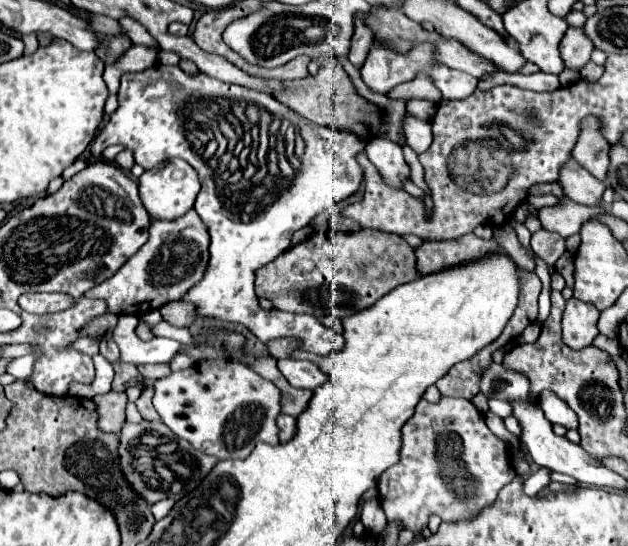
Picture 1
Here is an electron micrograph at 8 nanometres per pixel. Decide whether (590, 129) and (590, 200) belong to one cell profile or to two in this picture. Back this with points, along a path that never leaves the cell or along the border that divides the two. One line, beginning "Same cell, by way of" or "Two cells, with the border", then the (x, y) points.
Two cells, with the border (572, 157), (585, 170), (587, 170), (587, 172), (590, 172), (593, 176), (595, 176), (597, 180), (605, 182)

